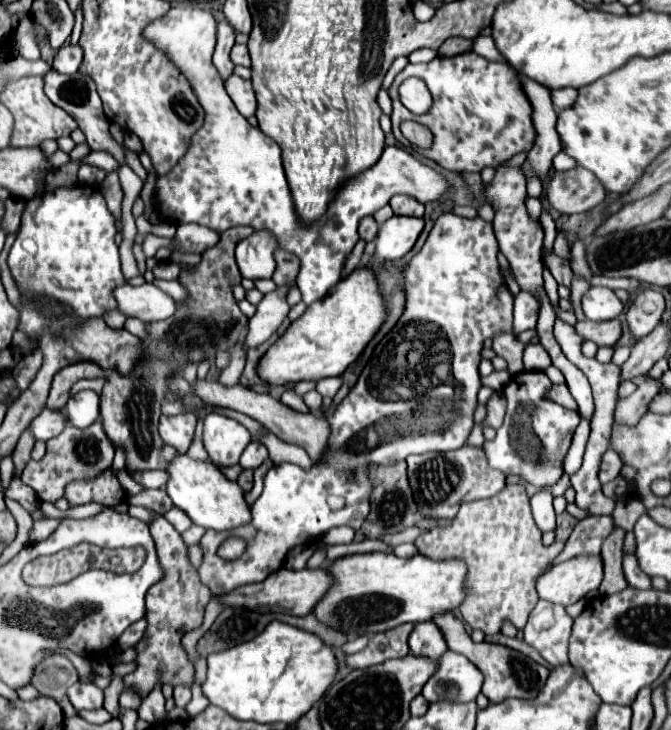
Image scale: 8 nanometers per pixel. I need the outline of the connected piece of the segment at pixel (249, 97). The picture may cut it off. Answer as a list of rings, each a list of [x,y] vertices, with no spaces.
[[[232,74],[226,82],[226,92],[228,96],[232,98],[234,106],[238,108],[238,112],[244,116],[244,118],[250,118],[254,116],[254,110],[256,110],[256,96],[254,96],[254,88],[250,84],[250,80],[242,80],[240,76]]]

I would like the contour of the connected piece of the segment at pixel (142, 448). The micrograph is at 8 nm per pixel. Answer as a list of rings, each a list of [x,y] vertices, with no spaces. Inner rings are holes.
[[[242,226],[230,228],[222,232],[220,242],[208,248],[202,254],[202,262],[196,266],[194,272],[182,270],[180,282],[190,294],[190,302],[180,304],[184,310],[176,310],[176,316],[160,322],[148,324],[150,338],[144,340],[146,360],[138,370],[130,376],[120,376],[112,372],[100,396],[100,418],[106,436],[112,440],[114,448],[122,448],[126,454],[126,470],[152,470],[164,468],[170,458],[176,456],[176,450],[166,446],[158,434],[158,418],[160,418],[160,404],[166,398],[166,378],[176,368],[182,368],[186,358],[192,362],[200,362],[202,358],[214,358],[218,350],[232,348],[244,334],[246,334],[246,316],[238,310],[238,304],[232,296],[232,286],[240,284],[240,270],[234,260],[234,248],[242,234]]]

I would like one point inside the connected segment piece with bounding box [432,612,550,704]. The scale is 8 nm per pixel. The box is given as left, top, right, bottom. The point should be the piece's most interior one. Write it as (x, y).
(507, 674)

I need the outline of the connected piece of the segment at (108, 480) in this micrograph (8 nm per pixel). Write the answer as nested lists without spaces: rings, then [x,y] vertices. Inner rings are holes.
[[[110,470],[102,472],[94,480],[74,482],[74,484],[68,484],[66,488],[66,498],[72,502],[72,506],[84,504],[84,502],[102,502],[107,506],[115,506],[124,500],[124,496],[126,494],[122,486],[118,484],[118,480],[112,476]]]

